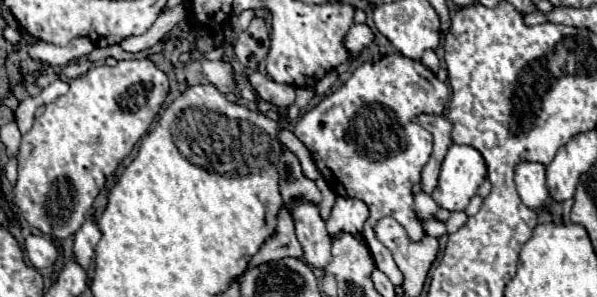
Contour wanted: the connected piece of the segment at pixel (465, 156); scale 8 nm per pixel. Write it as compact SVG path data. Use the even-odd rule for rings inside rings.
M453 143L443 159L439 193L433 191L433 201L447 211L463 211L485 177L487 167L481 153L475 147Z

